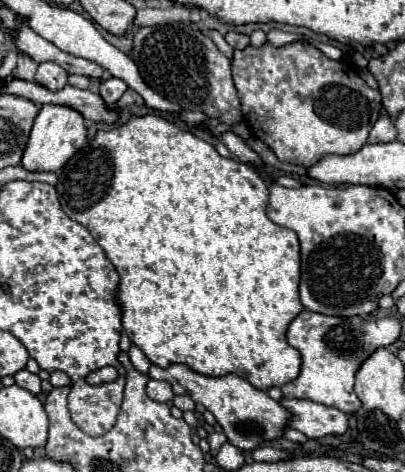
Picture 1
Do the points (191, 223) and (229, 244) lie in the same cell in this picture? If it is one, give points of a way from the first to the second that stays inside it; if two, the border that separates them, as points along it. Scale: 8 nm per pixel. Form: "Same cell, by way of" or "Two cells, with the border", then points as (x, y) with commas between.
Same cell, by way of (210, 233)

